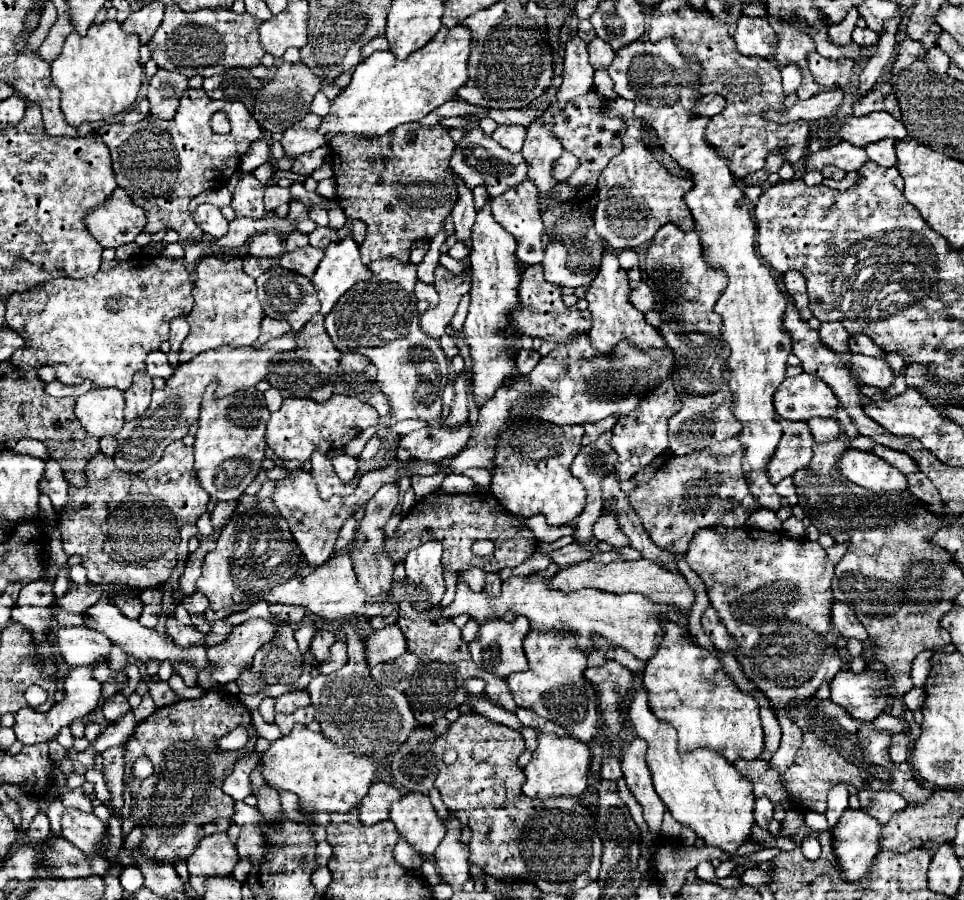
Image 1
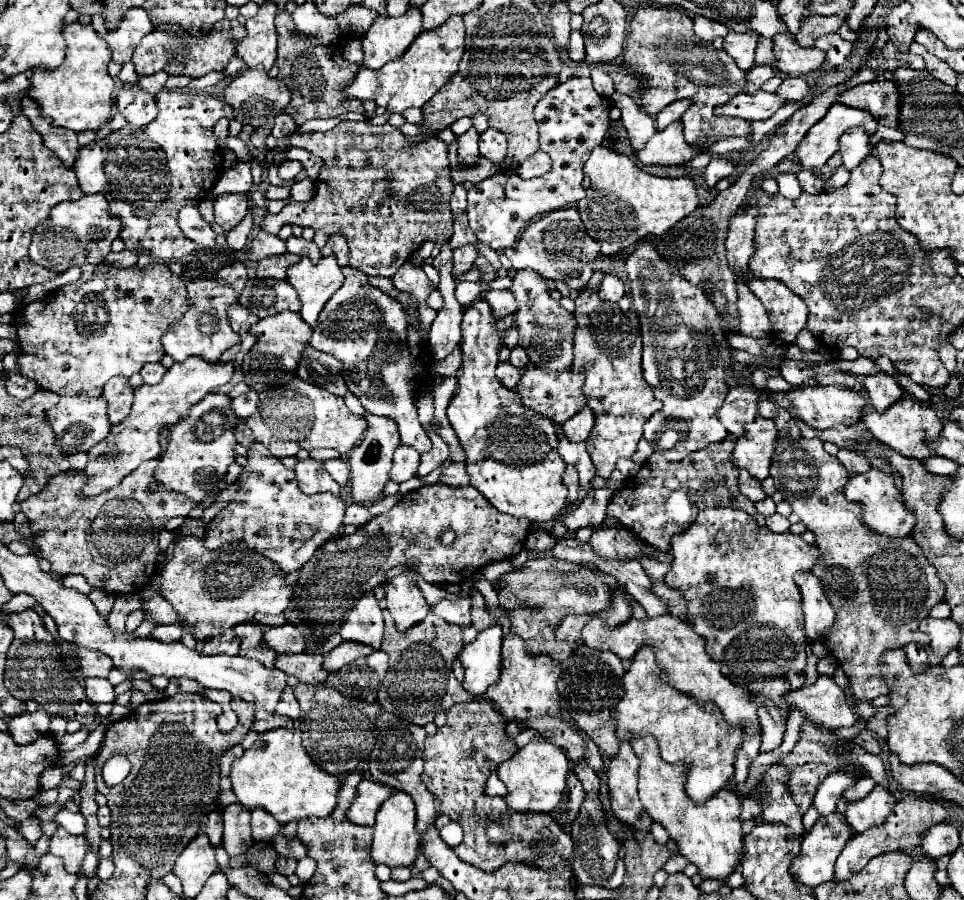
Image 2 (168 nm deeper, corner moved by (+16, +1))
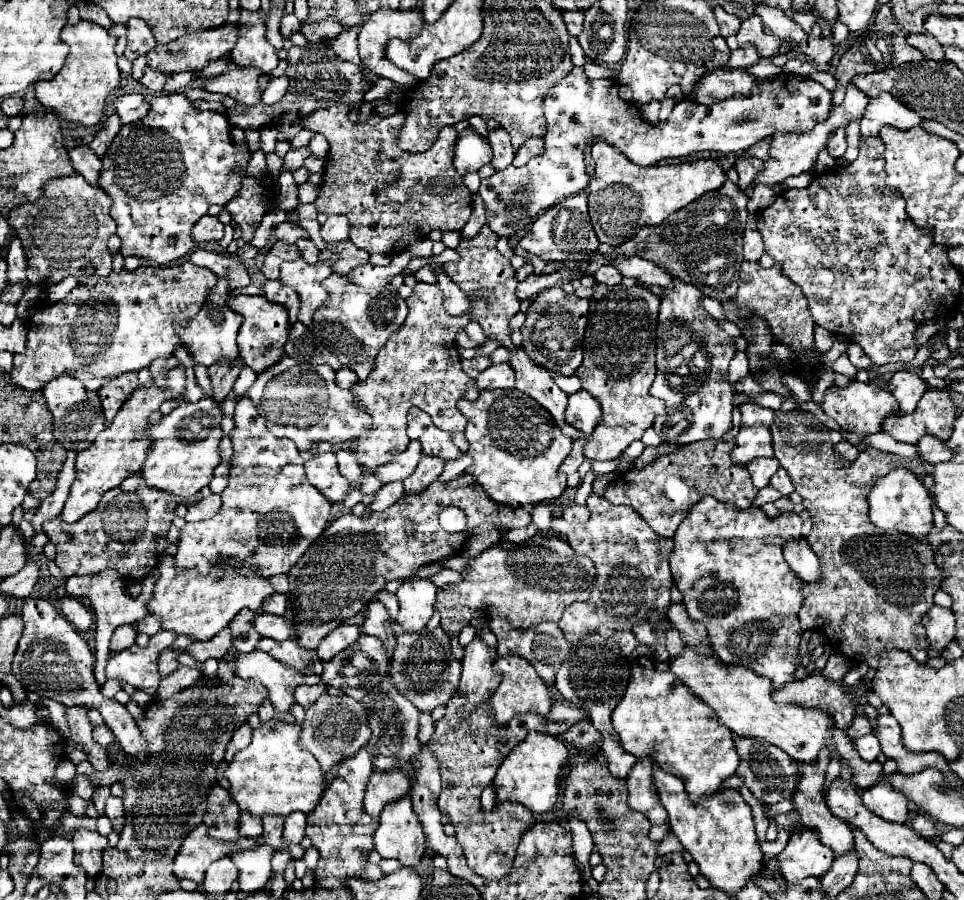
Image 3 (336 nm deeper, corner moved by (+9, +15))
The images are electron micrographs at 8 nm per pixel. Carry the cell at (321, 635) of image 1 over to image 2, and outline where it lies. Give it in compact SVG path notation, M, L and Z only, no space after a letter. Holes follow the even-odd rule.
M280 625L280 627L270 627L264 631L264 641L276 651L276 653L302 653L308 645L306 637L298 631L296 625Z

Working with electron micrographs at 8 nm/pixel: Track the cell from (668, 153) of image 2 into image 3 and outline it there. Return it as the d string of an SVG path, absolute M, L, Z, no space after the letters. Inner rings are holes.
M573 67L543 101L547 121L547 133L543 137L545 149L523 167L507 167L481 181L479 195L483 201L497 203L491 209L487 207L487 225L499 237L511 237L523 219L535 217L559 199L583 191L589 185L585 149L599 141L617 145L629 161L639 167L649 167L663 159L677 159L699 151L741 153L751 145L773 137L775 131L805 133L825 121L831 113L831 93L811 77L781 73L777 77L759 79L757 83L759 85L753 87L749 95L731 95L713 105L699 105L683 99L671 111L671 119L667 119L663 127L655 127L641 117L631 101L619 97L619 87L613 79L587 79L581 67ZM507 201L521 201L517 215L513 215L513 209L509 209L511 203Z

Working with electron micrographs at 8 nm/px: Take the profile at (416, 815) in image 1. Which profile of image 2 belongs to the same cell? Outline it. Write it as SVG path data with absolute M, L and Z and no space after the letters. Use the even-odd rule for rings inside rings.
M396 791L388 801L382 803L382 807L376 813L376 825L374 825L374 841L370 847L370 855L376 863L384 863L388 867L404 867L412 865L416 861L416 847L418 847L418 835L416 835L416 811L412 799L408 795Z

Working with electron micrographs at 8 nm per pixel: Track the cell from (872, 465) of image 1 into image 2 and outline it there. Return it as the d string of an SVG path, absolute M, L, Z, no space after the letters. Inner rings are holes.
M868 469L866 473L852 475L844 487L844 495L850 501L860 501L864 505L864 521L878 533L888 537L908 537L914 529L914 515L906 511L900 489L894 485L894 477L880 469Z

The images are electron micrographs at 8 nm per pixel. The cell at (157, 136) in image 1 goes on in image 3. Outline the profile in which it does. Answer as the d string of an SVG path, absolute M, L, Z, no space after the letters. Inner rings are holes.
M185 95L149 97L149 113L135 125L123 125L113 139L109 153L103 157L101 189L113 199L111 217L117 223L121 255L151 259L157 267L171 265L193 249L191 229L199 217L207 215L209 205L227 205L241 189L251 151L237 147L231 137L231 123L215 111L197 111Z

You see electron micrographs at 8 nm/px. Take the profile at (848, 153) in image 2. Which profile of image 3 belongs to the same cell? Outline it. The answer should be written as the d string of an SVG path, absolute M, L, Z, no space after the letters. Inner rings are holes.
M879 93L877 97L869 99L865 115L861 119L861 137L877 137L883 125L893 125L897 129L913 129L919 127L923 119L903 107L891 93Z

